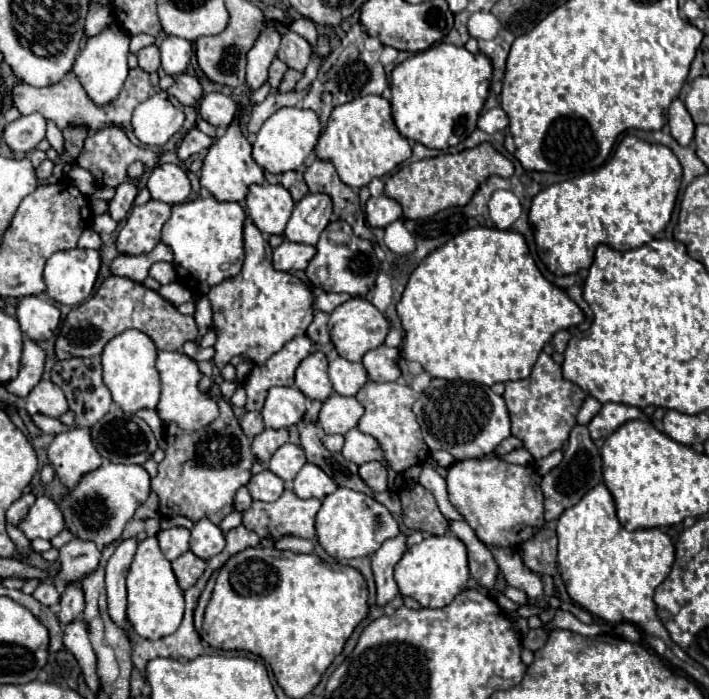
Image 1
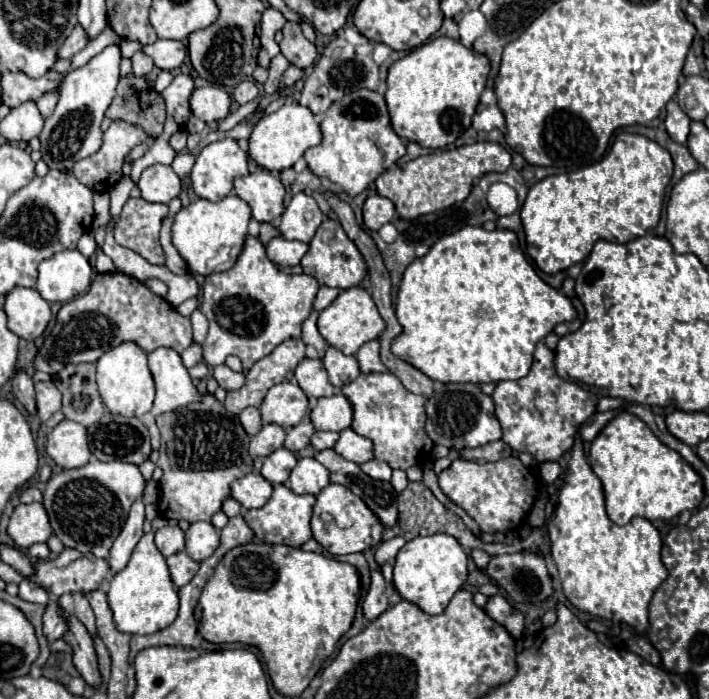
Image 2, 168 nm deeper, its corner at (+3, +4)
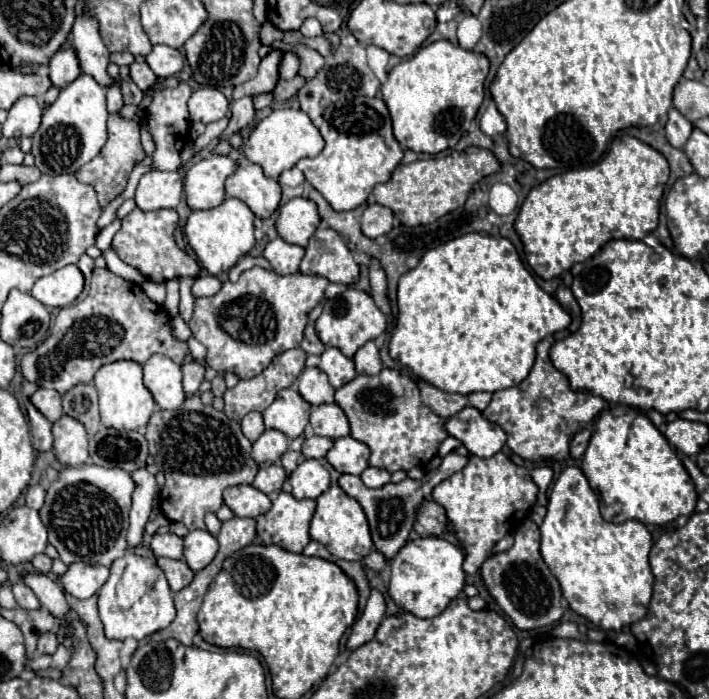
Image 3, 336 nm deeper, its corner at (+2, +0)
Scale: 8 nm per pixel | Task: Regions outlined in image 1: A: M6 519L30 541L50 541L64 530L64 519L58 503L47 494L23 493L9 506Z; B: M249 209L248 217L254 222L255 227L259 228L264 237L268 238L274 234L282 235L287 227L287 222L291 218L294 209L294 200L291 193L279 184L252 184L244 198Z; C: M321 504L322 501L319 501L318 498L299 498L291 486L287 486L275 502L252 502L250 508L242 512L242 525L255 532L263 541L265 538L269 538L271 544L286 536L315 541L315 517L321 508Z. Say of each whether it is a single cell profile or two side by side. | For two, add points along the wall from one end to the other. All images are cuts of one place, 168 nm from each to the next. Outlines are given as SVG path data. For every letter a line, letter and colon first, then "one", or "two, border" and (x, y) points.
A: two, border (37, 495), (18, 522), (18, 525)
B: one
C: one

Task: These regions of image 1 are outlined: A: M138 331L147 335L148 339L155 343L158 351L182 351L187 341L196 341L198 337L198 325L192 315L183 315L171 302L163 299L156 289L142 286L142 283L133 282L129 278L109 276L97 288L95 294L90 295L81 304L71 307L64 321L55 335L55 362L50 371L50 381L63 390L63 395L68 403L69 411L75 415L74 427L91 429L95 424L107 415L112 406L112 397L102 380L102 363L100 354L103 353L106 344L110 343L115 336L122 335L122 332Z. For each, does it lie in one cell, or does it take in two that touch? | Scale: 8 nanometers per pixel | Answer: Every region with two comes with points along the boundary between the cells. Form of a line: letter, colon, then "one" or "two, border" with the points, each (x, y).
A: two, border (99, 356), (75, 356), (58, 361)

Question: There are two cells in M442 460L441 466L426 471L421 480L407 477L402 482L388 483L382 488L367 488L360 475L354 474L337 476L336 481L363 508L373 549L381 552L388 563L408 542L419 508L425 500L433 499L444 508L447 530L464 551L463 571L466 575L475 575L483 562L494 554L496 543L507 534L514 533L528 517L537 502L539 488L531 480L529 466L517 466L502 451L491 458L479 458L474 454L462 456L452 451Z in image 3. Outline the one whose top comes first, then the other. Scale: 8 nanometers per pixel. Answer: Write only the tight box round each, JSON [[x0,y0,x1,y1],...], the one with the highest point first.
[[337,451,468,563],[431,452,539,575]]

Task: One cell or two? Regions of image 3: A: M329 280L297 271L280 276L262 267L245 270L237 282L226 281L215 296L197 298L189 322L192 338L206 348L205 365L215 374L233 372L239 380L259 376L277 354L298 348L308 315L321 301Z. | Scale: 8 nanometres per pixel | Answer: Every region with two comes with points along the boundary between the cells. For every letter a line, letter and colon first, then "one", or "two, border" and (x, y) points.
A: one

